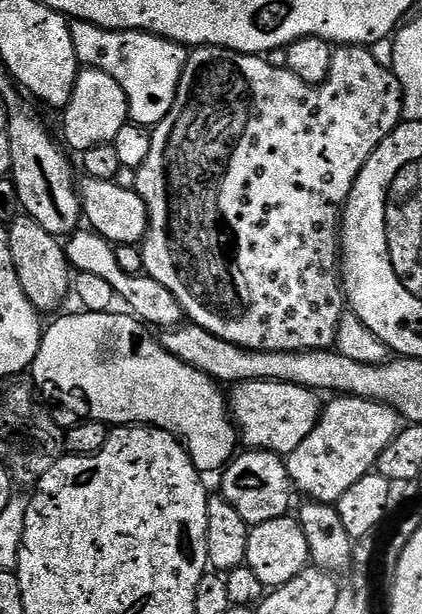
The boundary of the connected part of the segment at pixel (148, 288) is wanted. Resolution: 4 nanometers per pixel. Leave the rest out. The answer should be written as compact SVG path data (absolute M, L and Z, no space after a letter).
M76 231L65 241L67 260L70 261L72 270L98 275L100 279L105 279L105 283L109 283L109 287L113 287L116 298L120 302L124 301L128 305L124 306L148 327L156 325L159 331L166 331L184 324L185 314L181 303L177 303L177 299L169 291L169 287L161 287L161 283L157 283L157 279L143 273L130 273L123 270L117 264L115 246L110 241L106 241L104 237L94 231L83 232Z

